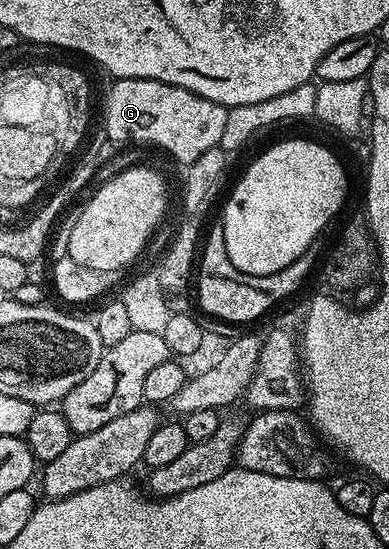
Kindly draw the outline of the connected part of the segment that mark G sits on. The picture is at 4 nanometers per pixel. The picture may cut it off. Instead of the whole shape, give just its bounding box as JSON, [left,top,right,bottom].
[104,77,227,158]

